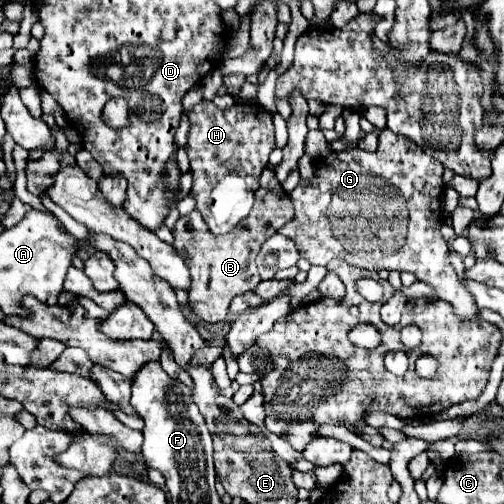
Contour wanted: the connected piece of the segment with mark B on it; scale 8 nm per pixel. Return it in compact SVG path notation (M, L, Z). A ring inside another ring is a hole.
M265 167L261 177L259 177L259 189L255 191L255 203L253 203L251 213L243 219L241 227L235 227L231 233L213 235L209 231L203 215L197 209L179 217L175 233L173 233L173 237L175 237L173 247L179 251L179 255L183 255L183 259L187 259L187 267L191 271L191 283L193 283L191 289L189 289L189 309L199 323L225 321L227 313L229 313L229 303L233 301L233 297L237 297L241 293L247 293L247 291L253 291L259 285L261 279L259 279L259 271L257 271L257 265L255 265L255 257L259 253L259 247L265 239L269 239L275 231L279 231L279 227L283 227L291 219L291 215L293 215L293 211L291 211L289 195L283 191L283 187L279 183L275 183L271 167Z

